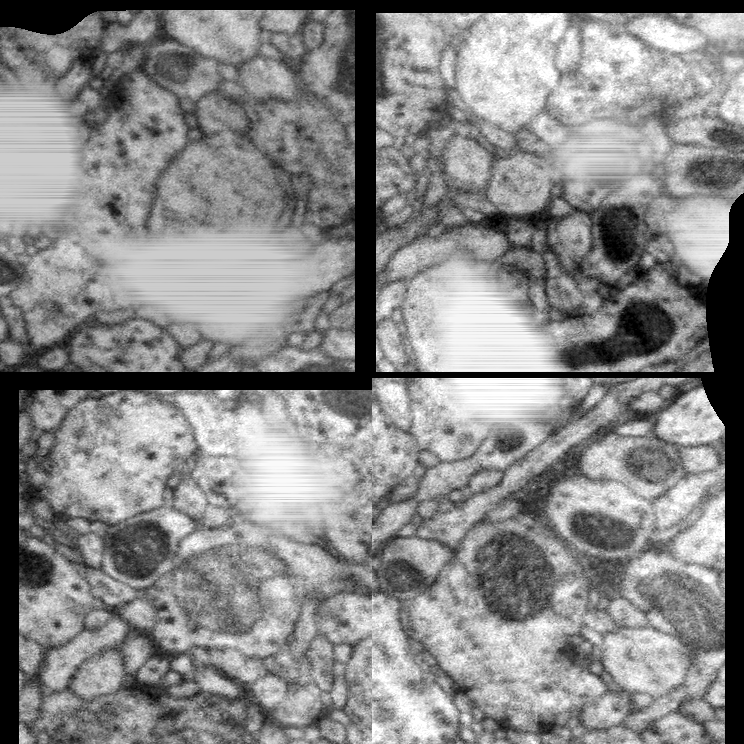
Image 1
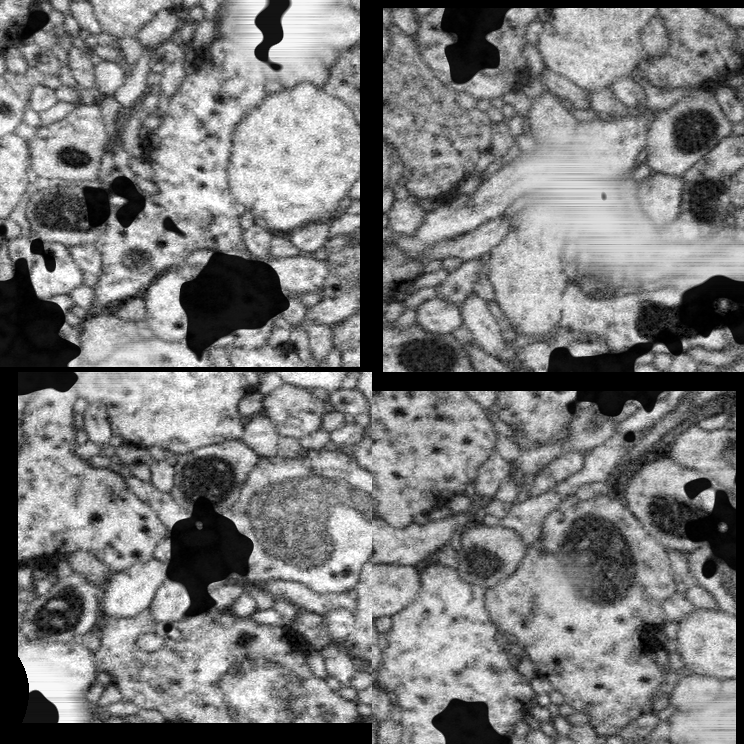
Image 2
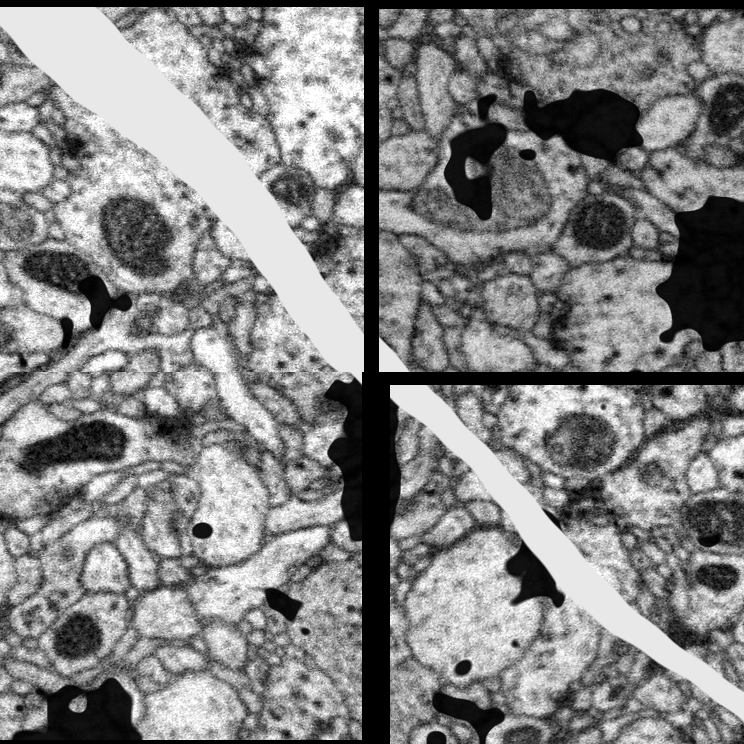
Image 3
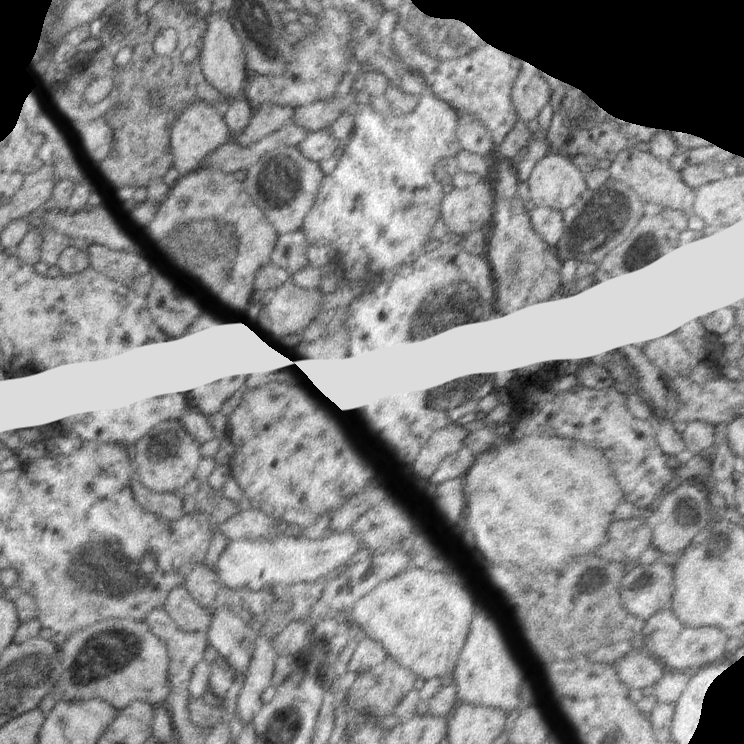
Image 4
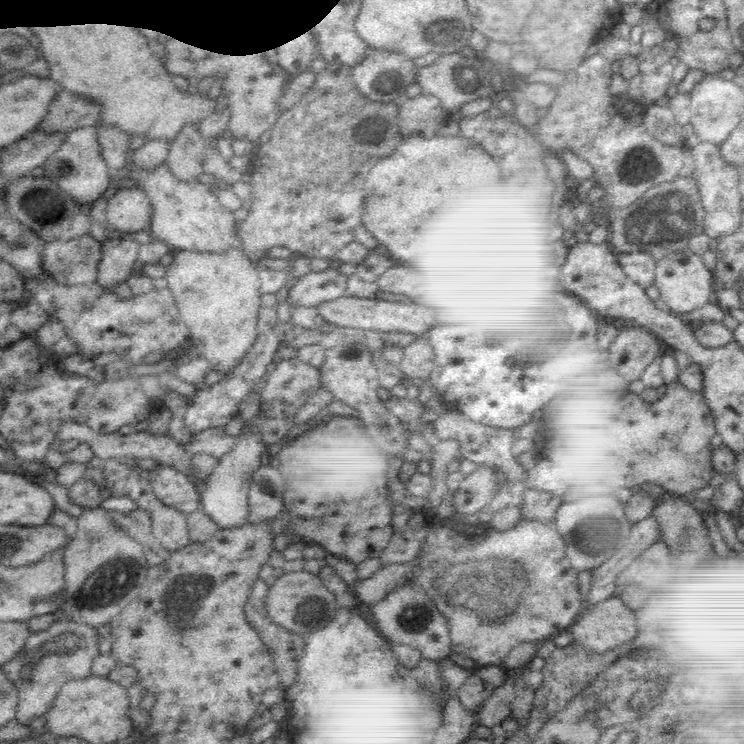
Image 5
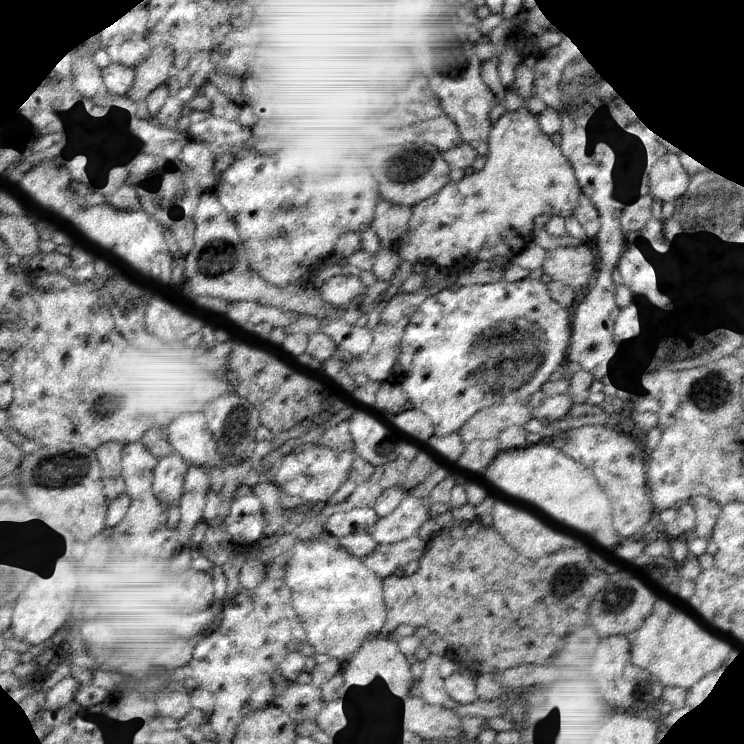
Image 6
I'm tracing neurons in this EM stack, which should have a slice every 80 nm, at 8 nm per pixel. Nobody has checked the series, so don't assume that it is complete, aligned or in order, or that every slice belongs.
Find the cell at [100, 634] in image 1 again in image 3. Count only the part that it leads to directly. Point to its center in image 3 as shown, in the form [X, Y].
[668, 121]

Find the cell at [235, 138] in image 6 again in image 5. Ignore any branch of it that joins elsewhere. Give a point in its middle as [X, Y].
[495, 710]

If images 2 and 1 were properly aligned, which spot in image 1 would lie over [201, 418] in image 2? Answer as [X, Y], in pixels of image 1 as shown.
[128, 489]

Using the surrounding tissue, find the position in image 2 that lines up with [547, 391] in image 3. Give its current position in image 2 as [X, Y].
[238, 344]

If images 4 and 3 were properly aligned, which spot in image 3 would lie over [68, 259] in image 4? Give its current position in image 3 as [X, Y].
[395, 52]

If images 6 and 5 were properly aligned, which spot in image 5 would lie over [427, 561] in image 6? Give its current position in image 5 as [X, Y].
[297, 247]

